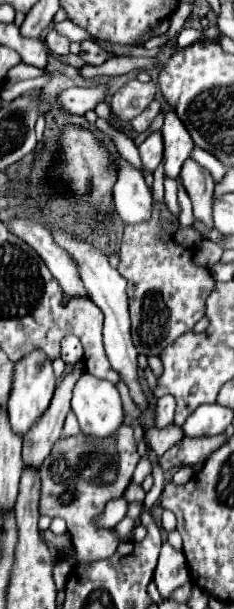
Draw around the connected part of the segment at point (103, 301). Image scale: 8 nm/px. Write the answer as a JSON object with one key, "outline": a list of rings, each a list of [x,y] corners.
{"outline":[[[50,231],[54,241],[66,249],[78,263],[80,263],[80,275],[82,275],[82,281],[90,293],[90,299],[102,309],[104,313],[104,347],[106,347],[106,355],[112,363],[112,367],[122,375],[122,381],[128,385],[130,389],[130,395],[134,399],[134,403],[138,405],[138,409],[144,409],[146,405],[146,399],[144,399],[144,393],[140,389],[140,383],[138,383],[138,363],[136,363],[136,347],[132,345],[132,339],[130,339],[130,317],[128,317],[128,297],[126,297],[126,281],[120,277],[120,273],[116,269],[112,269],[108,265],[108,259],[96,251],[92,245],[64,233],[64,231]]]}

